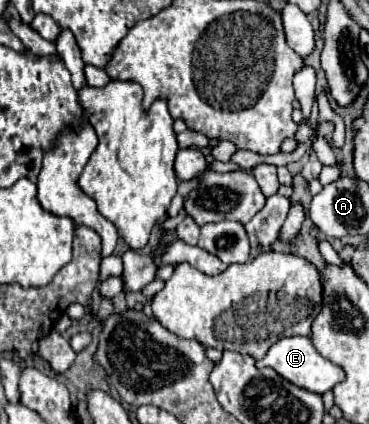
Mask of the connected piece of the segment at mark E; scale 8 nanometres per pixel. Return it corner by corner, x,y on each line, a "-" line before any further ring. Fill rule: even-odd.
291,336
291,338
281,338
277,340
265,358
261,358
257,362
259,368
265,368
265,366
271,366
275,372
279,372
285,380
289,380
291,384
299,386
299,388
305,388
309,392
315,392
315,394
325,394
327,390
333,390
335,384
343,382
345,380
345,370
337,364
333,364
331,360
323,358
317,348
313,346
313,342
307,338
307,336

